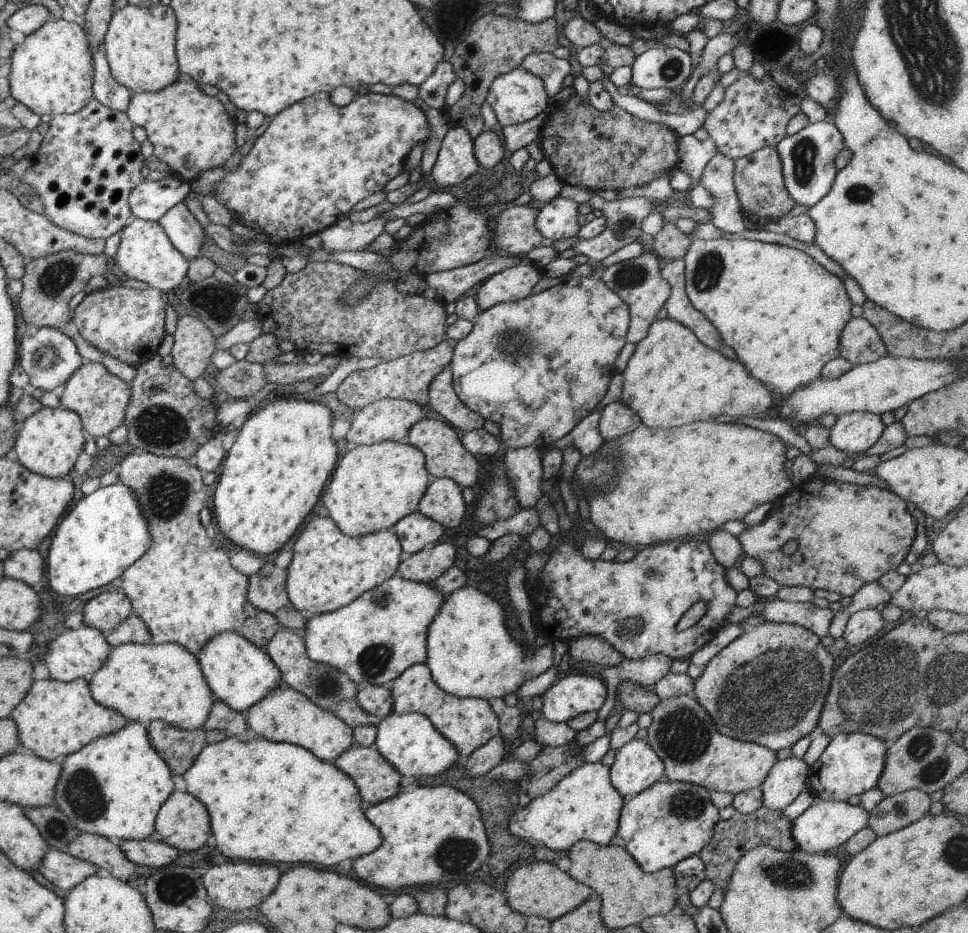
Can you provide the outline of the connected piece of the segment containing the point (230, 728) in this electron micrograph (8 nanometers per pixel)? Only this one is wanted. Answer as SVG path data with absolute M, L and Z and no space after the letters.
M214 699L211 702L211 710L207 714L207 720L201 724L202 730L221 730L226 733L226 736L235 736L241 742L248 742L252 735L245 724L244 714L236 712Z

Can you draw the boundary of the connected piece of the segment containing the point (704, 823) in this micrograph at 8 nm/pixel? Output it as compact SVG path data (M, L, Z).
M662 779L653 782L639 794L623 797L617 832L623 848L635 864L645 873L671 869L687 856L697 855L713 838L713 826L717 824L717 808L709 800L705 788L691 783Z

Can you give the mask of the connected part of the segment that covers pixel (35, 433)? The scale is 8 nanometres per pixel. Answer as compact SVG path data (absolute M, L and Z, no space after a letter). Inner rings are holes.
M57 406L57 408L42 407L31 416L23 418L19 424L19 432L13 442L13 452L17 463L29 472L47 476L48 478L64 478L68 474L83 448L83 430L79 416L75 412Z

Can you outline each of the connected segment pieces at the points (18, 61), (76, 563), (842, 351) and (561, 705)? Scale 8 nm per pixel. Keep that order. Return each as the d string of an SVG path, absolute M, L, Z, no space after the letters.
M55 18L47 20L39 30L27 34L23 42L14 44L8 61L7 84L9 96L39 117L43 114L49 116L73 114L73 112L81 110L91 100L92 54L89 52L88 38L79 23L65 22L61 18L59 20L55 20Z
M121 483L82 496L55 524L50 536L42 586L71 597L113 582L151 546L149 526L141 514L137 496Z
M862 317L849 318L839 334L838 356L851 366L874 362L886 356L886 349L873 326Z
M570 671L569 675L557 678L556 682L540 695L542 704L539 708L539 718L553 723L566 723L579 714L599 711L605 696L606 686L603 686L599 678L585 672Z

